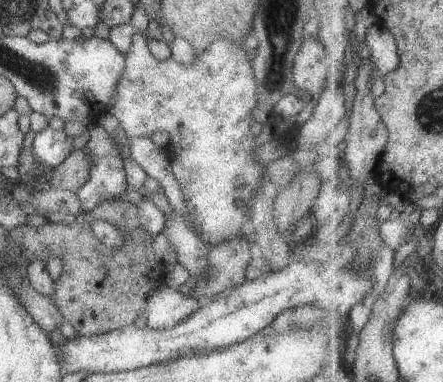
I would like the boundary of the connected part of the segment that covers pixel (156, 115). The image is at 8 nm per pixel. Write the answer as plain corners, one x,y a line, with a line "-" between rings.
134,31
131,46
123,54
124,72
117,82
115,96
108,112
114,116
128,137
142,137
153,132
166,132
172,146
171,169
177,179
185,203
192,217
192,226
198,238
210,245
212,234
217,232
222,239
252,236
252,208
259,176
264,171
250,154
252,148
252,126
250,112
256,106
255,82
251,64
246,57
247,49
227,39
212,41
205,51
197,51
188,66
177,63
172,57
156,60
147,45
146,31

